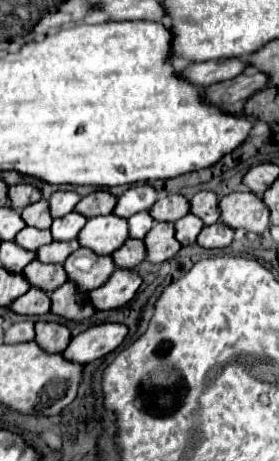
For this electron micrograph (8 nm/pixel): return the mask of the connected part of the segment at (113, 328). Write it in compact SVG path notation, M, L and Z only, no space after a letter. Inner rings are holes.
M107 322L87 328L85 332L71 338L63 356L71 362L93 362L113 352L127 336L129 328L119 322Z

